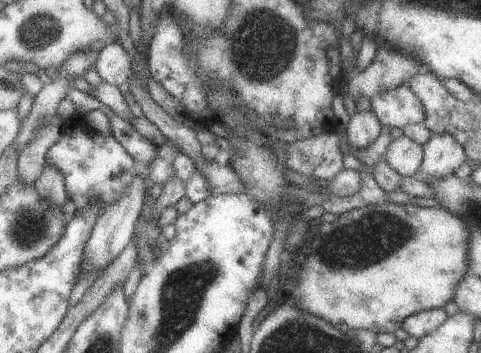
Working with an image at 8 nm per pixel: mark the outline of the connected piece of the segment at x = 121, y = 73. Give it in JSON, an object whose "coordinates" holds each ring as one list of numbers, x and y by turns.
{"coordinates":[[115,41,94,54,93,67,102,82,120,87,130,79,131,62,124,47]]}

